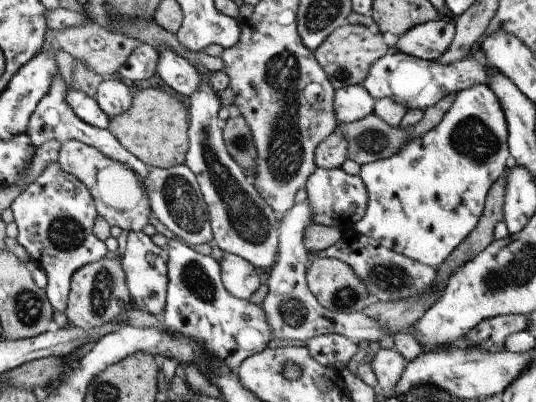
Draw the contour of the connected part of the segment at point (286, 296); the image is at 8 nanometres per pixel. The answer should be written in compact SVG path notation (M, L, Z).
M307 200L300 204L294 204L280 222L278 253L269 274L268 294L260 304L270 326L271 340L301 340L301 342L305 342L307 339L319 335L338 334L350 338L354 342L362 340L371 342L381 340L386 334L391 335L380 326L380 323L363 315L362 312L344 313L327 310L313 296L306 281L306 270L312 260L310 257L314 257L314 254L310 253L303 245L304 232L311 224L313 224L312 213Z

